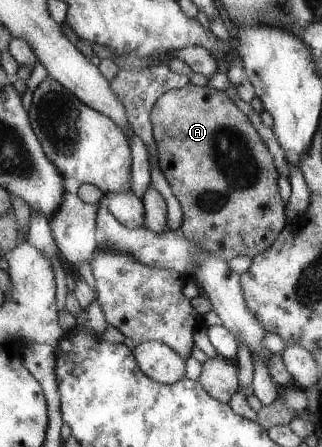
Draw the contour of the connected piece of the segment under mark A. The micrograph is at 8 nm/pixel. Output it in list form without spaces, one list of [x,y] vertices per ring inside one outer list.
[[[189,83],[183,88],[172,89],[162,94],[162,96],[156,100],[156,104],[154,104],[150,112],[150,120],[154,142],[156,142],[159,169],[164,174],[164,177],[166,177],[172,193],[174,193],[174,197],[176,197],[180,203],[182,212],[184,212],[180,233],[189,241],[196,242],[198,246],[206,248],[208,252],[212,252],[212,254],[216,254],[218,258],[224,258],[226,261],[230,261],[232,258],[236,258],[236,256],[250,256],[250,258],[254,258],[258,254],[262,254],[264,250],[268,250],[268,248],[274,244],[275,239],[278,238],[278,234],[281,234],[282,230],[286,227],[285,206],[279,194],[279,174],[276,166],[274,166],[273,155],[270,154],[270,150],[262,138],[260,138],[260,135],[256,132],[256,128],[251,124],[246,114],[237,108],[236,104],[226,96],[226,93],[210,88],[208,85],[200,87]]]

